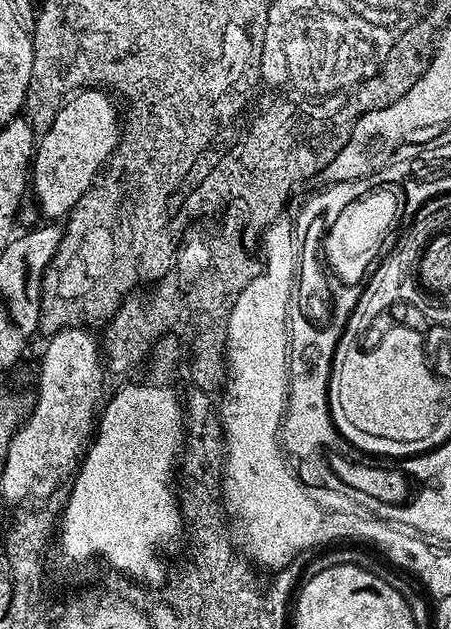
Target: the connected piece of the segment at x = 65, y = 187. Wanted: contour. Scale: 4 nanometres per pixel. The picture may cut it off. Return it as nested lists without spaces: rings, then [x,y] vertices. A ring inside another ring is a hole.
[[[97,87],[75,92],[58,110],[54,122],[37,138],[32,158],[32,197],[34,193],[39,211],[46,216],[43,218],[62,219],[69,215],[91,185],[95,184],[96,178],[118,148],[120,109],[110,102],[110,95]]]

